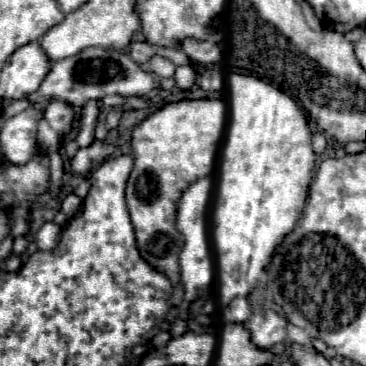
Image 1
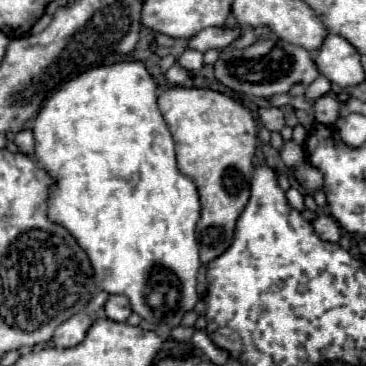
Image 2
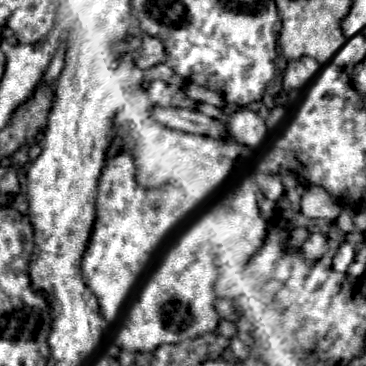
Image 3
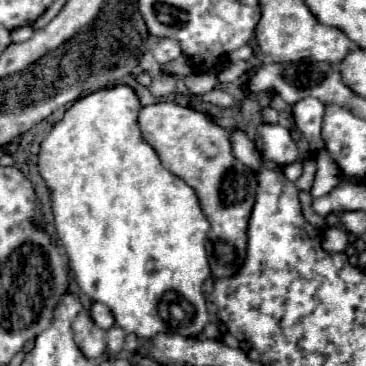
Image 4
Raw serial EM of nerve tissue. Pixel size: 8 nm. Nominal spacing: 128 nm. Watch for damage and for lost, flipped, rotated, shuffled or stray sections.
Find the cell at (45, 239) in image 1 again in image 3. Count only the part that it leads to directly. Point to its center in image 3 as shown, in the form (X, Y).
(316, 248)

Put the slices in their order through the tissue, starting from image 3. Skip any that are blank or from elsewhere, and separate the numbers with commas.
3, 4, 1, 2

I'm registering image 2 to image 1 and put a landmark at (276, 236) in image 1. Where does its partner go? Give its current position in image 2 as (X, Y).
(72, 239)

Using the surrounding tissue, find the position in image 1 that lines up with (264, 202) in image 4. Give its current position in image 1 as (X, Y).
(112, 204)

